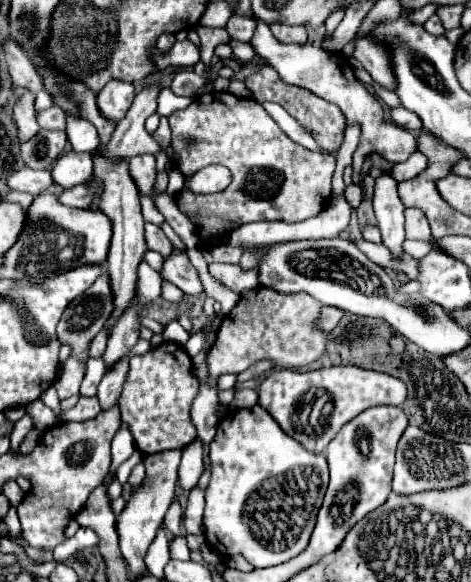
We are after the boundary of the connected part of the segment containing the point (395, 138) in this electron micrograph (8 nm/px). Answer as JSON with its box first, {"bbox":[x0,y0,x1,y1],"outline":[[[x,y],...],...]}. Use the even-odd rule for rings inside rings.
{"bbox":[251,20,417,184],"outline":[[[259,20],[259,26],[255,30],[255,36],[251,38],[251,44],[253,44],[253,50],[257,52],[257,56],[261,56],[271,68],[275,68],[285,84],[293,84],[293,86],[315,92],[319,98],[337,104],[343,110],[347,124],[353,124],[353,122],[361,124],[361,128],[363,128],[361,142],[359,142],[359,148],[353,154],[353,182],[355,184],[361,182],[361,170],[363,170],[365,156],[381,154],[385,160],[397,164],[397,162],[407,160],[417,150],[417,140],[409,130],[399,128],[397,124],[387,124],[383,120],[383,106],[355,78],[351,62],[345,54],[325,52],[319,46],[311,46],[311,44],[303,44],[303,46],[301,44],[281,44],[271,34],[269,26],[261,20]]]}

